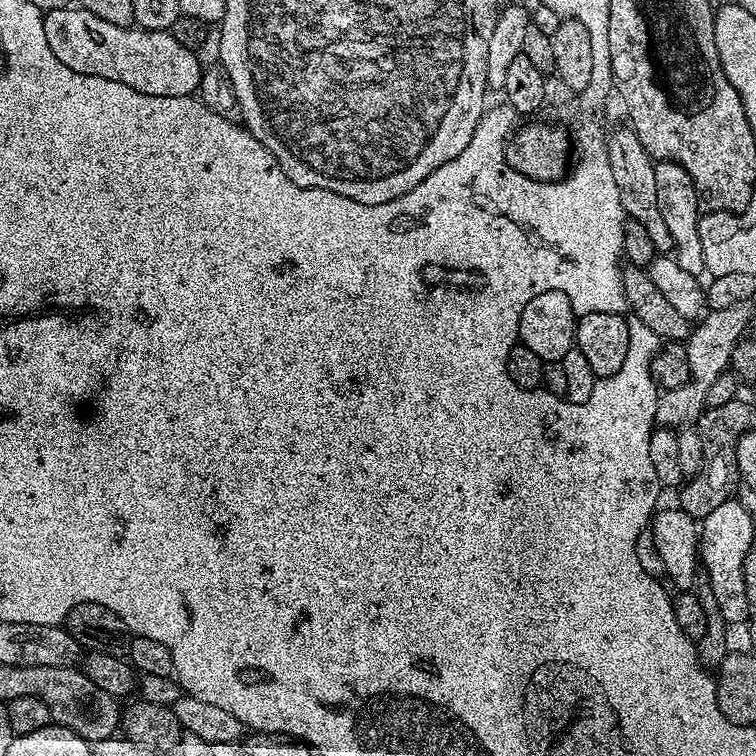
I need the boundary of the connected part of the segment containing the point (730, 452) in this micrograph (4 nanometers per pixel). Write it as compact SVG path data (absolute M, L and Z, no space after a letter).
M737 398L726 402L726 406L705 407L704 413L698 418L702 450L704 451L704 465L696 476L691 477L679 489L680 501L678 507L697 522L705 520L715 508L722 506L722 502L733 499L736 482L741 479L736 465L735 448L744 432L752 430L750 426L749 401Z

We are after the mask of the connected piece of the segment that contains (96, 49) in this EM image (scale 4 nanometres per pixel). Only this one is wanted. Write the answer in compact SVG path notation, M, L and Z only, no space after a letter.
M69 6L46 12L43 30L46 33L46 42L49 43L54 56L76 74L122 82L132 90L150 94L152 97L191 96L199 89L204 66L200 64L200 60L196 56L198 54L193 49L179 43L167 29L154 31L139 26L130 28L115 26L103 21L102 18L85 8Z

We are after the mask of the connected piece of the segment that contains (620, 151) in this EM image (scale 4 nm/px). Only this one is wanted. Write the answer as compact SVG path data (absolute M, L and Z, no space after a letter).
M631 126L623 127L607 133L606 153L610 158L610 170L614 170L614 183L618 185L618 198L624 207L624 215L646 229L646 234L650 234L650 242L654 242L657 253L671 253L674 240L668 231L666 218L662 218L662 210L658 206L656 164L642 146L642 142L638 142L635 130Z

